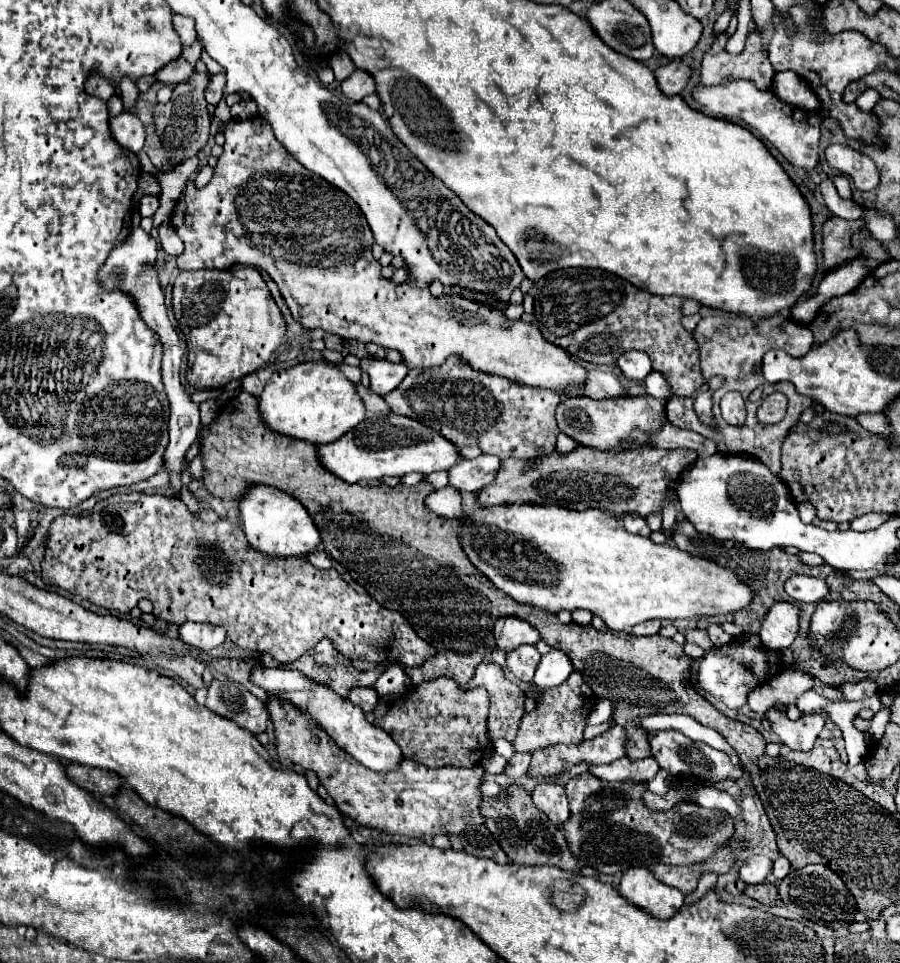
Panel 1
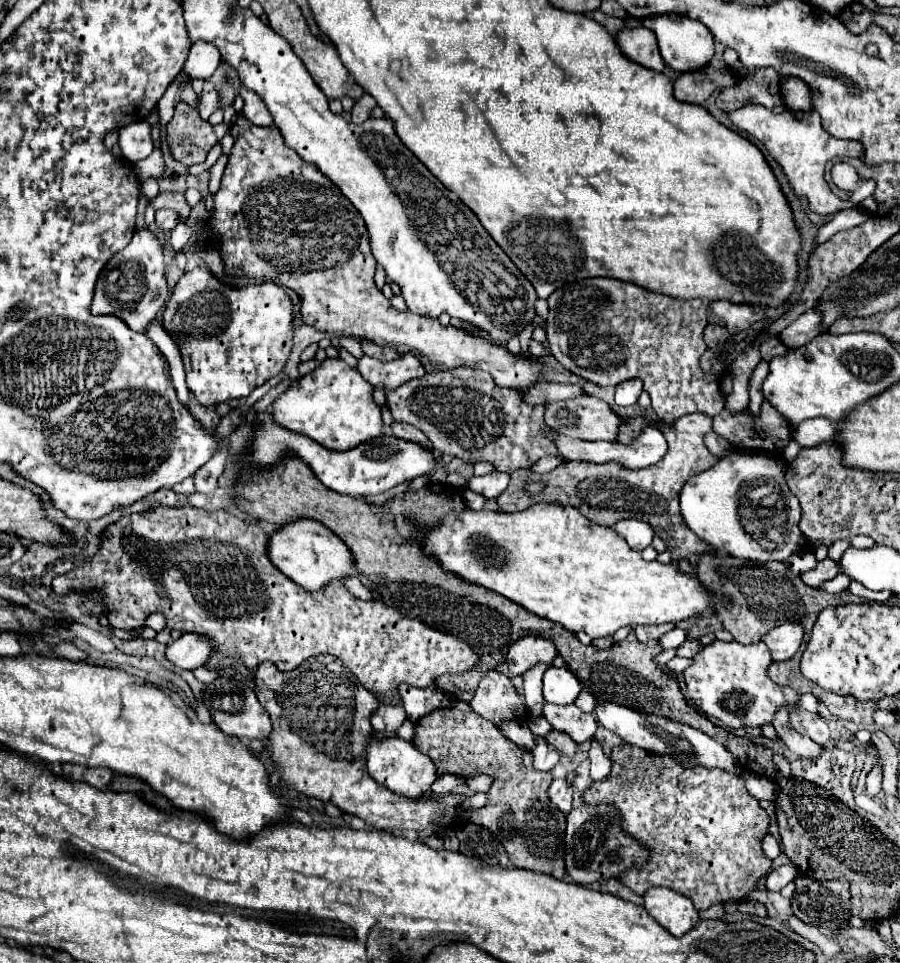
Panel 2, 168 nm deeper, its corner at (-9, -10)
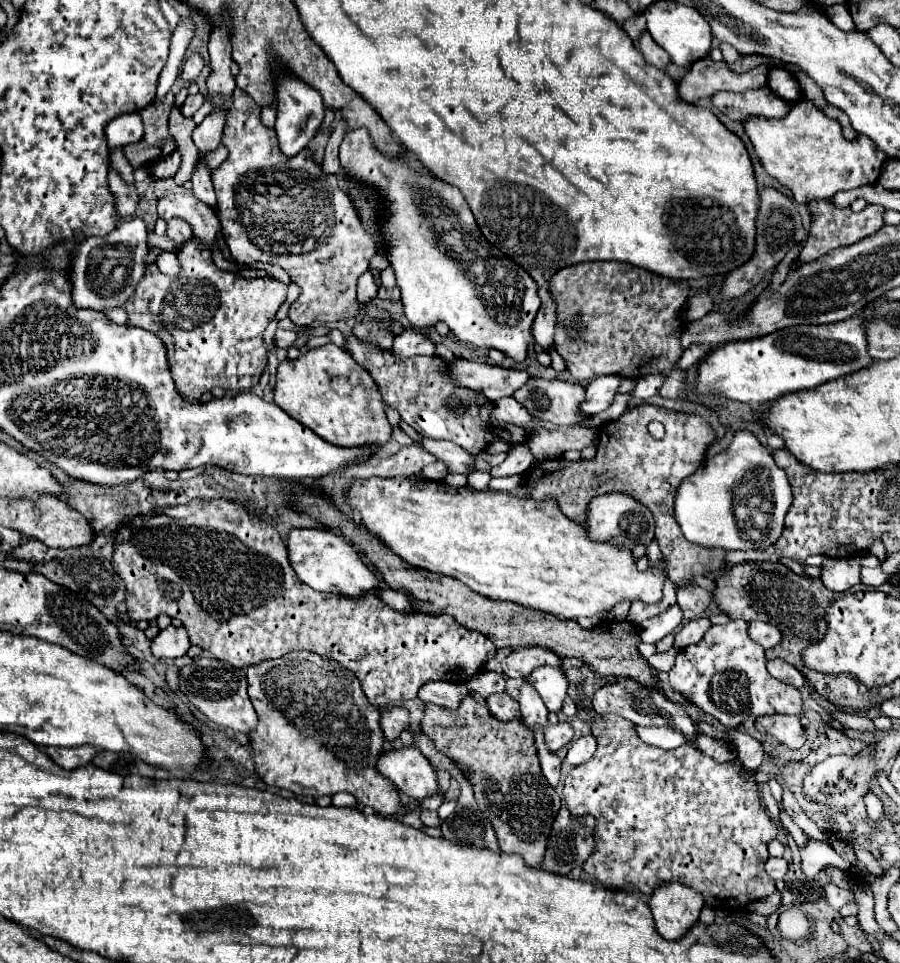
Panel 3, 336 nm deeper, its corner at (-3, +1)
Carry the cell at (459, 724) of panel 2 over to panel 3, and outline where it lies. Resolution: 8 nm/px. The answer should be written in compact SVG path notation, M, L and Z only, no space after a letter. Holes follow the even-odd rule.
M467 695L457 709L425 705L421 731L433 739L437 751L455 761L473 785L475 801L493 825L503 853L517 853L529 867L541 867L561 797L541 773L533 733L523 721L497 721L483 697Z

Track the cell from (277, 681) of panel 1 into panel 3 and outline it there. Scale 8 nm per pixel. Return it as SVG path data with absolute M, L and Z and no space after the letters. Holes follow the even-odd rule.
M413 745L383 751L377 759L377 769L397 785L409 797L417 801L433 795L437 791L437 773L431 767L429 759Z

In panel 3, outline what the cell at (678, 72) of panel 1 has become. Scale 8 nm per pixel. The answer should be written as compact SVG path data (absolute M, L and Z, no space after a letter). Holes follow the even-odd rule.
M705 57L701 61L695 61L691 65L691 69L687 71L687 75L681 79L681 83L679 83L679 95L687 103L697 103L699 99L711 97L715 91L721 91L721 89L725 89L725 91L743 91L743 89L753 89L753 87L765 85L765 83L767 83L767 67L765 65L753 67L747 73L733 73L725 61L715 63L709 57Z

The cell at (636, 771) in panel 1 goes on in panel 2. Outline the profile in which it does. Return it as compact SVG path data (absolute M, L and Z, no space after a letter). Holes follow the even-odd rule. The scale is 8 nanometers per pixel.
M593 742L591 750L589 750L589 762L591 762L591 778L593 780L605 780L605 776L609 776L611 762L603 754L603 748L599 742Z

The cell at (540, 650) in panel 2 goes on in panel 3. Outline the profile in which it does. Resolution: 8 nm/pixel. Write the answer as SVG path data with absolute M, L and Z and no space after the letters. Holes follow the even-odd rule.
M521 647L513 649L501 663L507 677L527 677L539 665L561 665L561 659L547 647Z

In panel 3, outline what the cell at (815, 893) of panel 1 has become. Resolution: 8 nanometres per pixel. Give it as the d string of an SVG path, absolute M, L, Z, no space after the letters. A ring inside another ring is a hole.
M795 859L789 865L789 873L785 875L785 889L783 889L783 905L795 905L795 903L803 903L803 901L817 901L819 897L823 897L823 887L809 879L803 871L801 871L801 863L799 859Z

